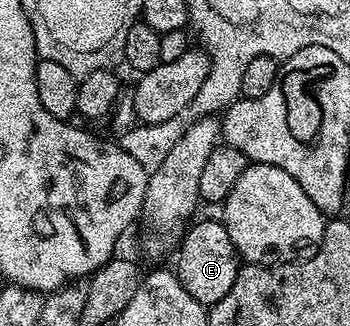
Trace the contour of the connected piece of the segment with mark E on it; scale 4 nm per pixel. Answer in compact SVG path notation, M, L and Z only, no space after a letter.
M223 220L200 221L192 230L190 229L179 238L180 254L176 257L174 272L182 287L190 291L190 295L198 299L200 305L211 307L226 299L226 295L230 295L230 287L234 287L234 279L238 275L242 261L234 243L230 243L230 235Z

